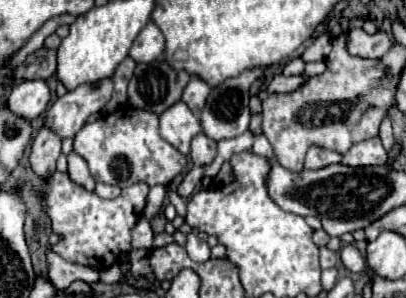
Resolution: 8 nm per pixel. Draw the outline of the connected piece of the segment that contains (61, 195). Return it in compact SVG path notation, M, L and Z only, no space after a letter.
M53 172L47 178L47 184L49 188L45 196L39 194L39 198L43 208L49 206L53 232L59 234L59 244L55 244L53 250L61 258L73 264L105 270L119 262L121 254L127 254L131 250L131 230L143 214L145 198L149 192L147 184L141 182L123 188L115 200L103 200L97 194L85 190L83 186L75 184L67 172Z

